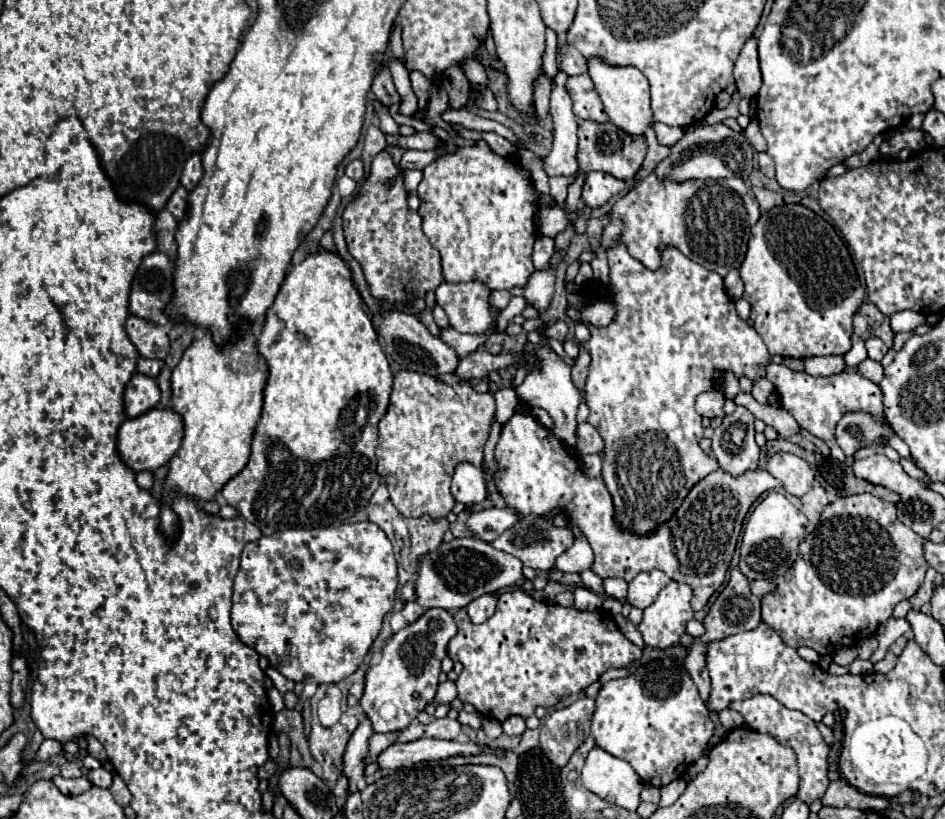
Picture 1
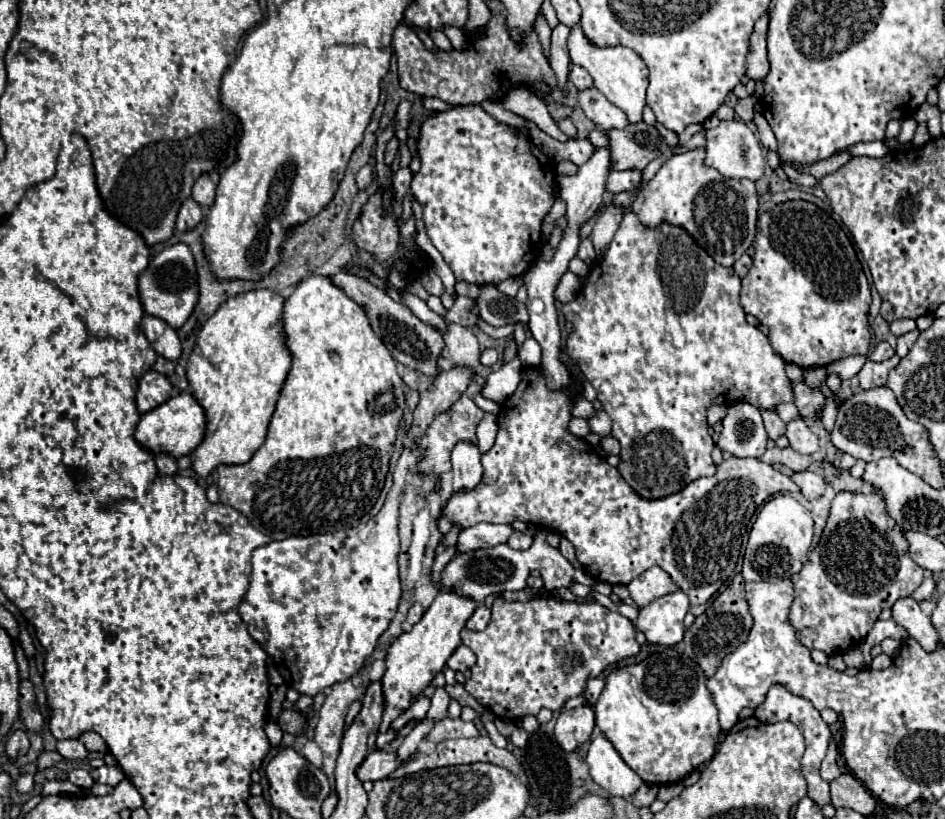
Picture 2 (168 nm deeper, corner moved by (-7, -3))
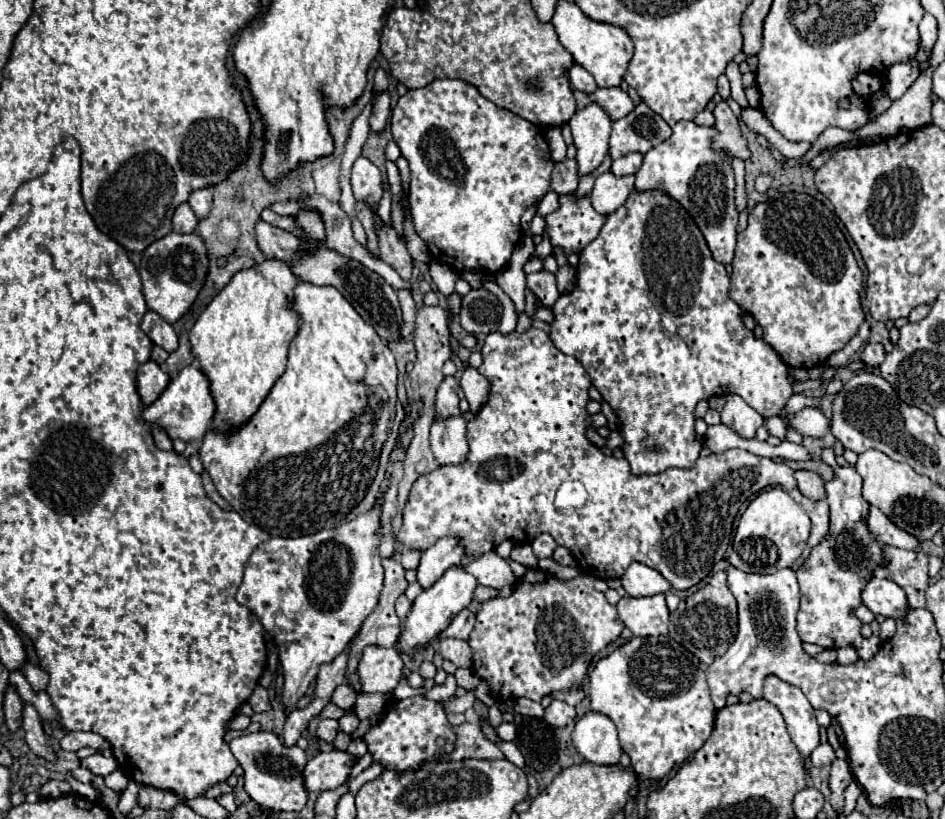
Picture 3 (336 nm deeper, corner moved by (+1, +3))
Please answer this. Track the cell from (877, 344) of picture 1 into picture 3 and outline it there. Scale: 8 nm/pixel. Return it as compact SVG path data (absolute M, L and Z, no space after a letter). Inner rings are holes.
M868 342L862 350L862 362L868 366L880 366L884 360L884 348L878 342Z

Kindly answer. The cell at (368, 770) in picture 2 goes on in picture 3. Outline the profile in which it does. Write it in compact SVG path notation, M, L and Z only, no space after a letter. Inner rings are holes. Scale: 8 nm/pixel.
M332 750L332 752L318 752L310 758L302 770L304 788L308 792L322 792L338 788L346 782L354 758L348 752Z

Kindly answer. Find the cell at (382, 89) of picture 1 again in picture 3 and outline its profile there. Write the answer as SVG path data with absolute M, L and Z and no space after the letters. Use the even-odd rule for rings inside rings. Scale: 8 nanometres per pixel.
M388 226L388 232L384 232L384 236L378 236L380 242L380 258L390 264L400 278L410 280L412 276L412 258L406 250L406 246L398 240L398 234L392 226Z

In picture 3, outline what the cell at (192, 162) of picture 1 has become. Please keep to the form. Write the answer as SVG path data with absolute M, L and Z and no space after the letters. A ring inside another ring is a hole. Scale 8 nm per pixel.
M204 188L204 190L192 192L188 204L190 204L190 208L194 210L194 214L196 214L198 220L206 218L208 212L210 212L210 208L212 208L212 190L210 190L210 188Z

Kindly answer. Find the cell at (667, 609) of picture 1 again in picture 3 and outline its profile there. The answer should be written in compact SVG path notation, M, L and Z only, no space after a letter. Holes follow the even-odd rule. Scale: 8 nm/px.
M664 594L648 598L620 598L616 610L616 620L630 628L634 636L668 634L668 606Z

